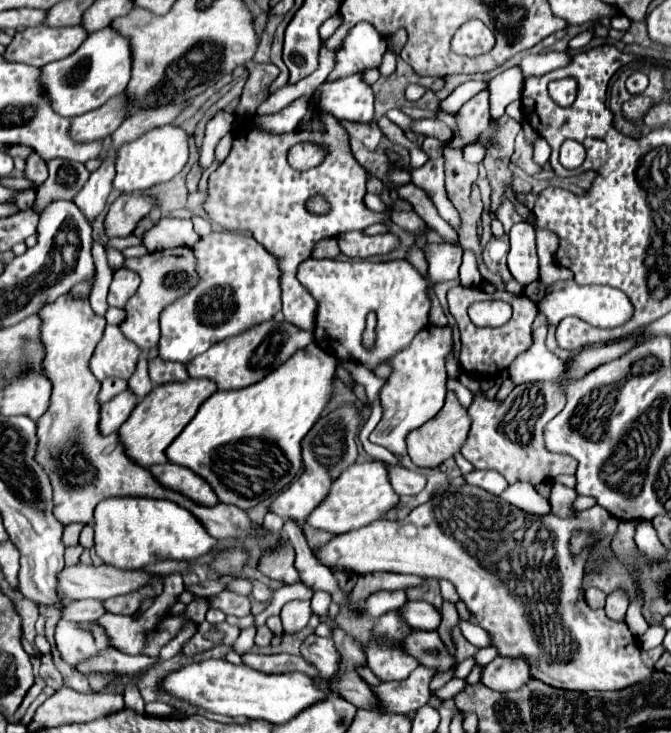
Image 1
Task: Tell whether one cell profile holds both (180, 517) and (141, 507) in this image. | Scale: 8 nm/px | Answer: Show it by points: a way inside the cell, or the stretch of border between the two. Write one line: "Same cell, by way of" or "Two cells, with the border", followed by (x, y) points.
Same cell, by way of (161, 517)

